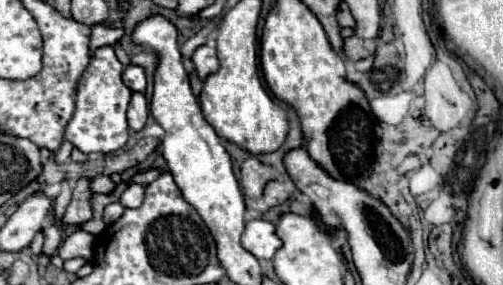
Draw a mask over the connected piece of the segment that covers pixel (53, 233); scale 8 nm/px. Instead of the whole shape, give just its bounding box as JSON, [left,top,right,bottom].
[42,224,62,256]

